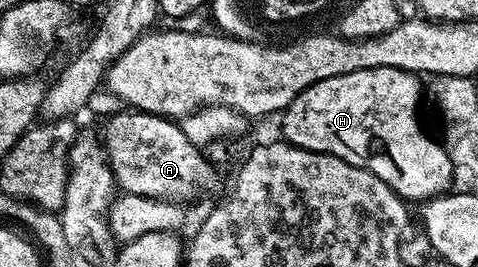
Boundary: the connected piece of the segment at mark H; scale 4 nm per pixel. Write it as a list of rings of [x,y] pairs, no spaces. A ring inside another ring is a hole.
[[[370,68],[317,81],[304,92],[297,94],[282,113],[282,139],[288,144],[296,144],[299,148],[324,152],[353,166],[369,170],[374,176],[381,178],[385,186],[403,197],[404,201],[426,202],[432,196],[442,196],[452,187],[453,165],[442,143],[438,139],[430,140],[419,121],[419,99],[423,96],[419,80],[416,73],[400,68]]]

